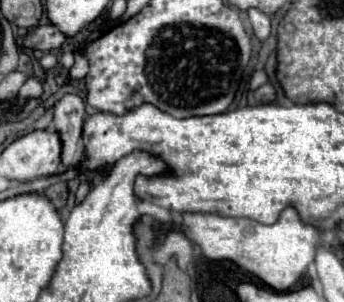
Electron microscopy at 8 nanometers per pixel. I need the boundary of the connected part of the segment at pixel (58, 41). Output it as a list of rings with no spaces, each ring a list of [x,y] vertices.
[[[48,23],[48,25],[34,27],[24,41],[18,41],[18,45],[40,49],[40,51],[52,51],[52,49],[62,47],[64,41],[66,41],[66,35],[56,25]]]

